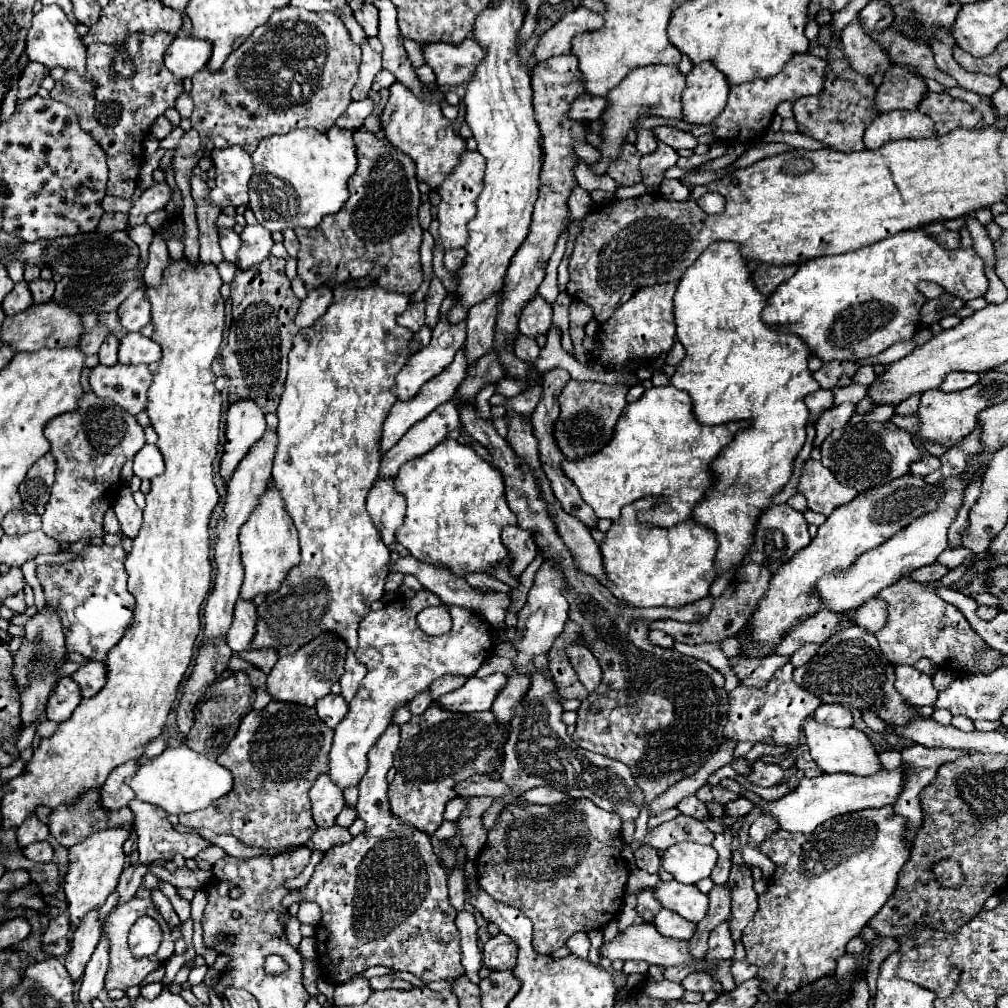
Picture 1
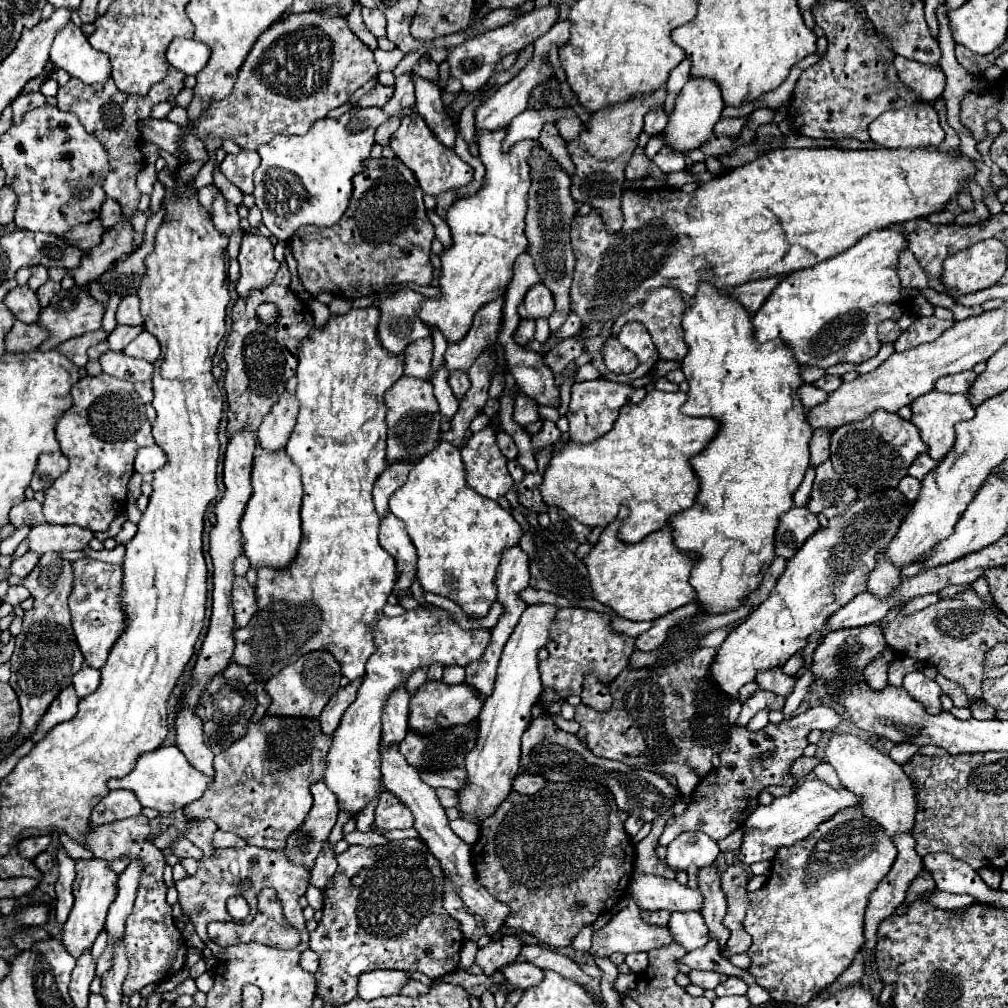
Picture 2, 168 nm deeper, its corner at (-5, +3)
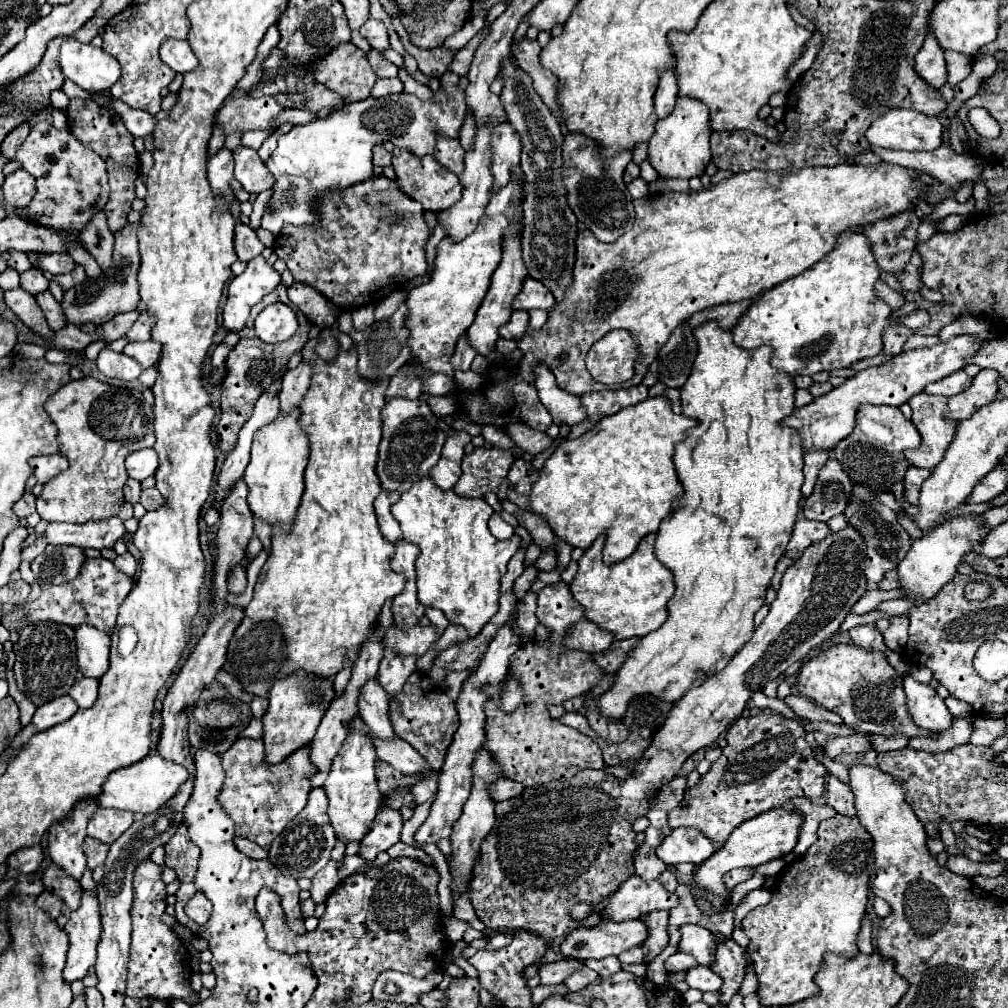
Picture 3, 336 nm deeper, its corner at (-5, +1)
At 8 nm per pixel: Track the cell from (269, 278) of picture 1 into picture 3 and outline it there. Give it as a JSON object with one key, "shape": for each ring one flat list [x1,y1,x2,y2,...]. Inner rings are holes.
{"shape":[[279,284,271,294,267,294,259,304,255,304,251,308,251,318,247,320,247,324,237,332,239,334,239,342,237,346,229,352,227,356,227,362,225,362,225,368,227,368,227,374,221,382,221,420,217,422,217,436,219,436,219,448,229,452,235,448,235,442,237,442,237,434,241,430,241,426,247,422,247,418,251,416,253,412,253,406,255,402,259,400,259,396,263,394,263,390,267,390,275,380,281,378,289,358,295,354,295,352,301,352,303,346,307,344,309,340,309,330,311,330,311,320,301,314,297,308,293,308,293,312,297,314,297,320,299,320,299,328,297,332,287,340,287,342,281,342,281,344,265,344,263,340,259,340,253,332,253,320,255,316,259,314,261,308,265,308,267,304,273,304,273,302,283,302,287,306,293,308,291,300,287,298,287,286,285,284]]}

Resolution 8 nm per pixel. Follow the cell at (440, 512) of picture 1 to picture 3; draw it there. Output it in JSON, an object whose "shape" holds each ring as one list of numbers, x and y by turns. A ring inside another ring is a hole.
{"shape":[[423,476,407,492,403,492,401,498,391,506,391,514,401,524,403,538,411,540,421,550,415,560,419,602,423,606,443,610,449,622,461,624,469,630,471,636,477,636,479,630,499,610,499,580,507,572,507,562,521,546,521,538,513,534,509,540,497,540,487,526,493,508,483,498,459,498,453,490,441,490,435,486,431,476]]}

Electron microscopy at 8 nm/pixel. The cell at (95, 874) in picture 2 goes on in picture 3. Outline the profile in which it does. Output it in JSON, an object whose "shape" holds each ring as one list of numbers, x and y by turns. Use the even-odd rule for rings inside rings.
{"shape":[[83,890,79,908,71,912,65,924,65,934,69,936,69,942,71,942,67,952,67,966,63,972,67,982,83,978,87,970,95,964,101,932,103,928,101,928,97,894]]}

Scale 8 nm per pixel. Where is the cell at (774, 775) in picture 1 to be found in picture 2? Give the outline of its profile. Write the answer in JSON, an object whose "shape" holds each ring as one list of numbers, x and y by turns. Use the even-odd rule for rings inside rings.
{"shape":[[801,756,795,764,793,764,793,768,791,768,791,774,795,776,795,778,799,778,799,780,803,780,817,764,821,764,821,760,819,758,807,758,807,756]]}

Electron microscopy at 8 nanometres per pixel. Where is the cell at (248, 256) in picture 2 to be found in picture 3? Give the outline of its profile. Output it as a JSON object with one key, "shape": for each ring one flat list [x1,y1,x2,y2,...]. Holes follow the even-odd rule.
{"shape":[[263,256,249,260,245,272,235,276,229,284,227,304,223,308,223,328,229,332,241,330,249,318,251,306,257,304,265,294,273,292,279,282,281,274,267,264]]}

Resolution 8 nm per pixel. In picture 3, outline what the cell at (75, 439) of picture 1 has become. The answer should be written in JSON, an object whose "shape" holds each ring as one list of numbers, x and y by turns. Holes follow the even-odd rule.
{"shape":[[85,376,83,380,73,380,67,386,63,386,57,394,53,394,45,402,45,410,55,422,59,434,59,452,69,460,69,470,59,474,59,478,53,478,43,486,41,496,37,496,37,514,45,522,73,522,73,524,85,524,89,520,103,520,119,514,123,500,123,486,127,482,127,470,125,470,125,458,141,448,149,448,155,444,153,436,153,410,145,402,139,390,135,388,113,388,97,378]]}

